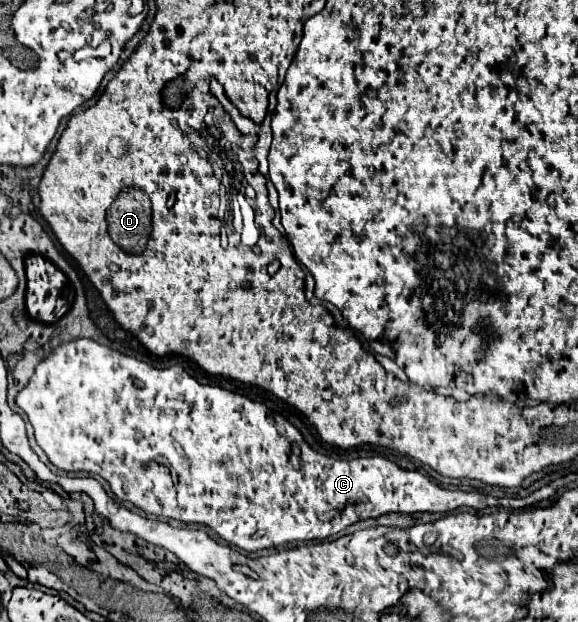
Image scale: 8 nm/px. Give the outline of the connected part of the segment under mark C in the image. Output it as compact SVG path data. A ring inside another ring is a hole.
M75 339L63 345L57 345L55 349L51 349L47 353L47 357L35 367L33 377L29 379L29 383L19 391L17 395L17 405L27 413L33 429L35 429L35 441L37 445L47 453L49 461L63 471L85 471L85 473L95 473L101 475L109 485L111 491L121 499L121 501L129 501L135 507L139 507L145 513L157 515L157 517L167 517L167 519L175 519L175 521L183 521L183 523L203 523L207 527L211 527L219 537L223 537L227 543L245 549L245 551L259 551L259 549L267 549L267 547L275 547L275 545L283 545L289 541L311 541L311 539L327 539L339 531L343 531L345 527L369 519L369 517L381 517L385 513L417 513L417 511L429 511L429 513L449 513L455 511L459 507L475 507L475 509L485 509L485 507L493 507L493 505L501 505L501 507L510 508L512 510L523 509L530 507L531 497L526 496L527 499L495 499L495 497L487 497L481 493L465 493L465 491L447 491L437 487L435 483L431 483L423 473L419 471L407 471L401 469L399 465L395 465L389 459L383 457L365 457L365 459L351 459L351 461L341 461L341 459L333 459L327 455L317 453L315 449L311 449L301 433L297 429L289 427L289 435L283 431L279 433L277 423L273 419L273 415L269 413L269 409L259 403L259 401L251 401L245 395L239 393L231 393L225 391L221 387L213 387L213 385L201 385L197 379L193 379L181 365L173 365L169 369L155 369L131 355L125 355L121 351L115 351L107 345L101 345L93 339ZM291 441L299 441L301 445L301 469L293 469L293 465L289 463L289 447ZM157 457L165 457L167 465L175 469L177 473L177 485L171 481L169 477L169 467L161 465L161 463L153 463L151 459Z

